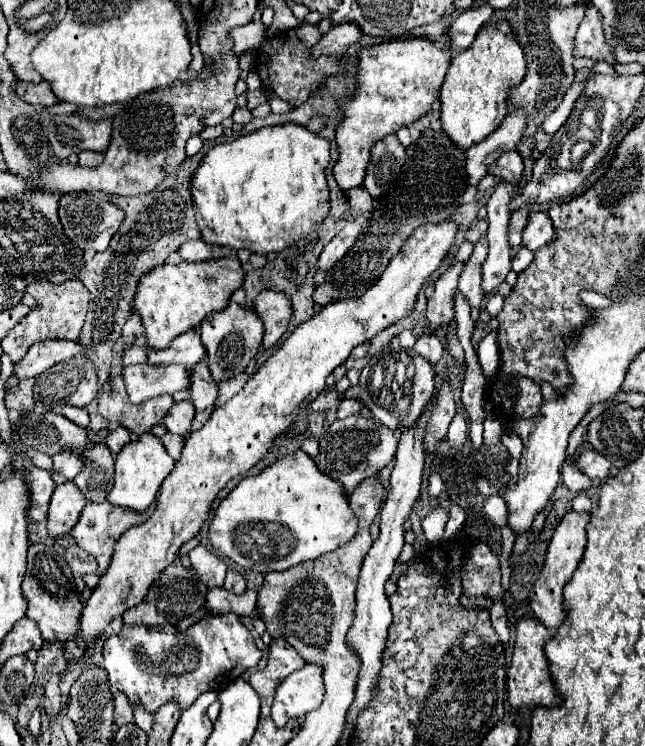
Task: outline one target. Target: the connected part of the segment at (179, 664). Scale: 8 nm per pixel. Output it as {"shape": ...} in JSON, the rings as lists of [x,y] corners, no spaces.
{"shape":[[[232,612],[208,614],[182,634],[174,634],[172,624],[124,624],[118,634],[108,636],[102,656],[110,686],[126,694],[132,704],[142,704],[150,714],[156,714],[166,702],[178,702],[180,710],[186,710],[200,694],[224,690],[224,686],[232,684],[248,668],[256,668],[262,660],[254,636]]]}

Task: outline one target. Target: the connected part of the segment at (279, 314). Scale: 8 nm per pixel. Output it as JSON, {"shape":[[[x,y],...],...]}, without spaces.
{"shape":[[[262,290],[254,300],[254,310],[266,328],[262,346],[272,348],[288,328],[288,322],[292,318],[292,302],[282,292]]]}

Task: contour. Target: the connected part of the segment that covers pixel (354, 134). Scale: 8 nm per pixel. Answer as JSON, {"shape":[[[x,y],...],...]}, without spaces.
{"shape":[[[410,36],[410,38],[398,38],[386,44],[368,46],[360,52],[360,64],[358,64],[358,88],[356,94],[340,104],[340,110],[344,112],[344,120],[336,126],[336,144],[338,144],[338,162],[334,164],[334,178],[342,190],[358,188],[362,186],[362,180],[366,176],[368,160],[370,160],[370,148],[382,140],[388,134],[396,134],[400,128],[410,126],[424,114],[432,110],[432,104],[440,96],[440,86],[444,82],[444,76],[448,72],[452,60],[452,46],[448,42],[436,44],[428,36]]]}

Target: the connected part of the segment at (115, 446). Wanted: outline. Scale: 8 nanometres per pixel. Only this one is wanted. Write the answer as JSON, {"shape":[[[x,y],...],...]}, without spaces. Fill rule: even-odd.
{"shape":[[[122,426],[114,428],[110,432],[110,436],[106,438],[106,446],[112,450],[112,454],[118,454],[122,450],[122,446],[126,446],[128,442],[130,442],[130,432],[126,428],[122,428]]]}

